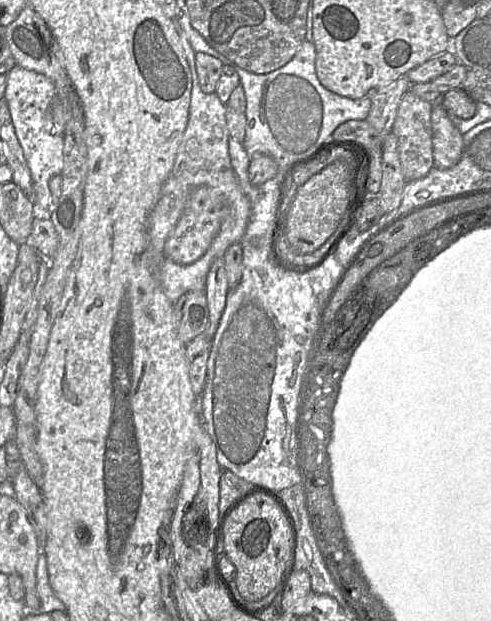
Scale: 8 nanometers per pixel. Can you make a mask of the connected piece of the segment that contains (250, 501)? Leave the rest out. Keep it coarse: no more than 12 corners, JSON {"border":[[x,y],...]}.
{"border":[[249,491],[220,527],[240,600],[285,584],[294,530]]}

